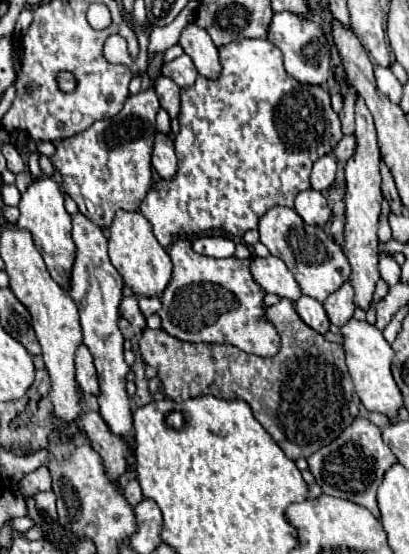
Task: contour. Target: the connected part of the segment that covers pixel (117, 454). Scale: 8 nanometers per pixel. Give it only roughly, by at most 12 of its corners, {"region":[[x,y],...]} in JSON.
{"region":[[96,411],[82,415],[76,429],[84,431],[100,455],[106,477],[126,473],[126,447],[108,431]]}

